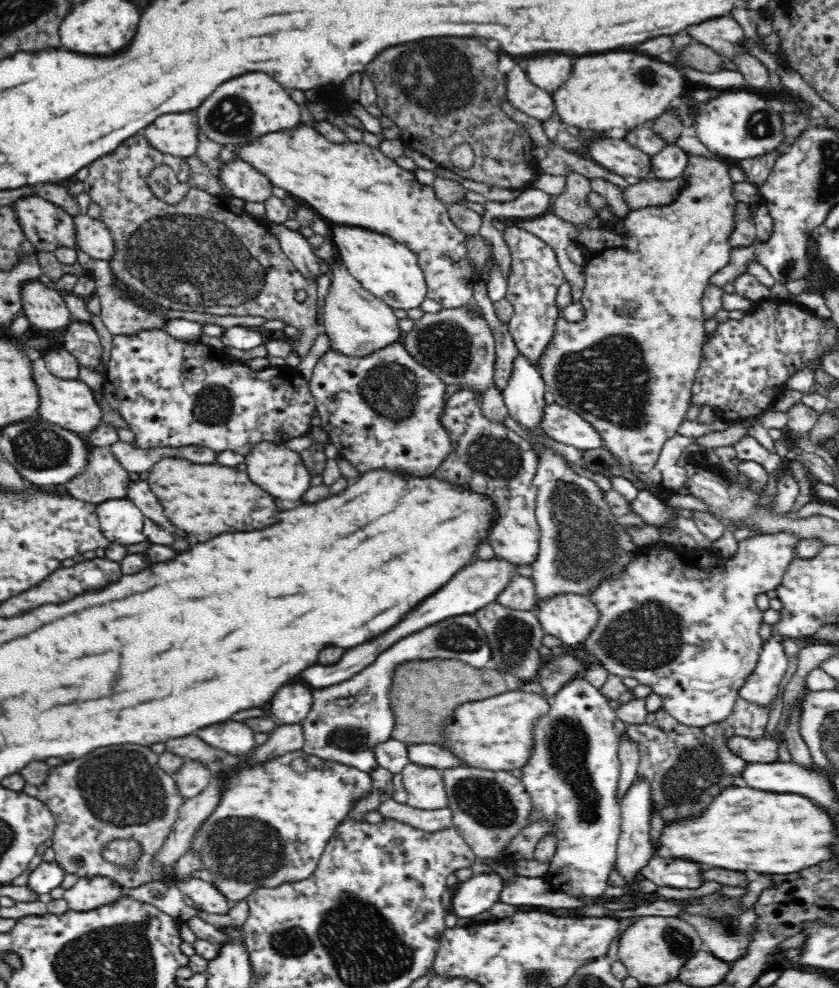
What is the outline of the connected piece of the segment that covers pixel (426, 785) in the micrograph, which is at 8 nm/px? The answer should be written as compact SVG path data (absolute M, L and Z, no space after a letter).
M409 762L402 769L401 775L404 788L408 793L408 805L423 811L448 808L449 799L443 774L438 774L436 767L427 767L426 765Z

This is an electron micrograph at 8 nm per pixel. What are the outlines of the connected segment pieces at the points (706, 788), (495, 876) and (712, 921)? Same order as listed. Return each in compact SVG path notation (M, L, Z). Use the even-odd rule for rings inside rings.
M738 697L730 716L702 728L691 727L678 722L663 707L655 713L648 714L645 725L626 724L626 732L638 744L639 748L640 762L637 774L646 777L650 781L650 787L652 787L653 809L660 809L658 806L664 806L662 812L664 812L666 820L674 820L678 816L688 816L688 814L704 810L720 790L724 790L726 786L732 786L748 762L739 756L734 756L731 750L726 748L725 740L730 738L730 735L753 738L754 740L762 737L764 728L770 720L770 706L774 706L774 704L770 702L768 705L758 705Z
M495 871L473 874L471 878L458 883L453 892L452 912L456 916L473 918L490 910L500 902L500 892L504 890L504 879Z
M710 895L696 899L702 900L702 904L683 908L687 915L680 918L696 927L704 944L704 949L712 956L728 963L735 961L739 956L745 955L744 951L747 949L749 936L755 933L755 930L753 930L755 912L753 909L743 910L743 908L739 908L739 902L736 902L737 898L717 900Z

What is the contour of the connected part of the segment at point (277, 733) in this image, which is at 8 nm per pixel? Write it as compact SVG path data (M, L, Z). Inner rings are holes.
M301 722L287 725L280 724L274 730L274 734L268 736L268 742L258 748L252 762L266 760L270 756L278 756L278 754L284 754L288 750L301 750L305 743L303 732Z

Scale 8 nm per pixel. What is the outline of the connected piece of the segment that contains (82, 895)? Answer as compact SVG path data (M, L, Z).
M94 876L80 878L72 888L65 890L63 898L68 901L68 907L72 911L92 911L100 906L112 904L120 898L127 898L126 888L118 881L112 881L110 877Z

